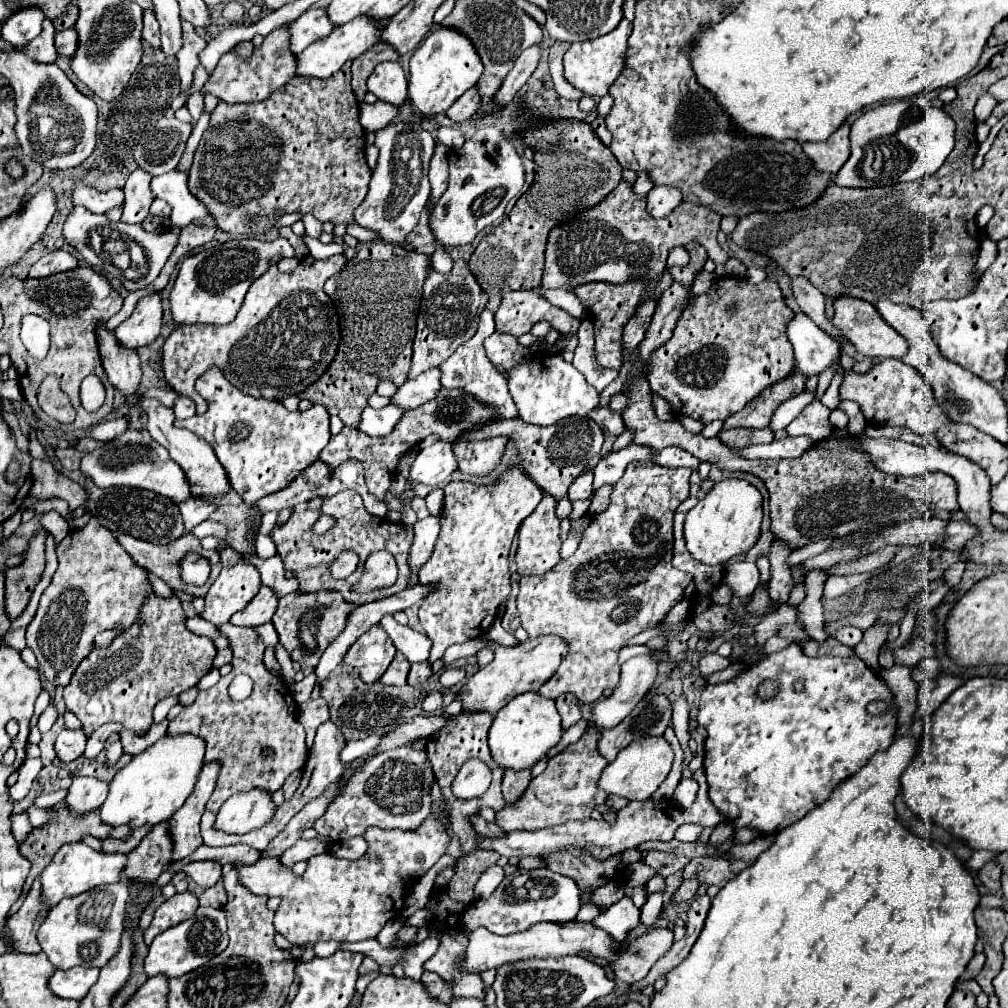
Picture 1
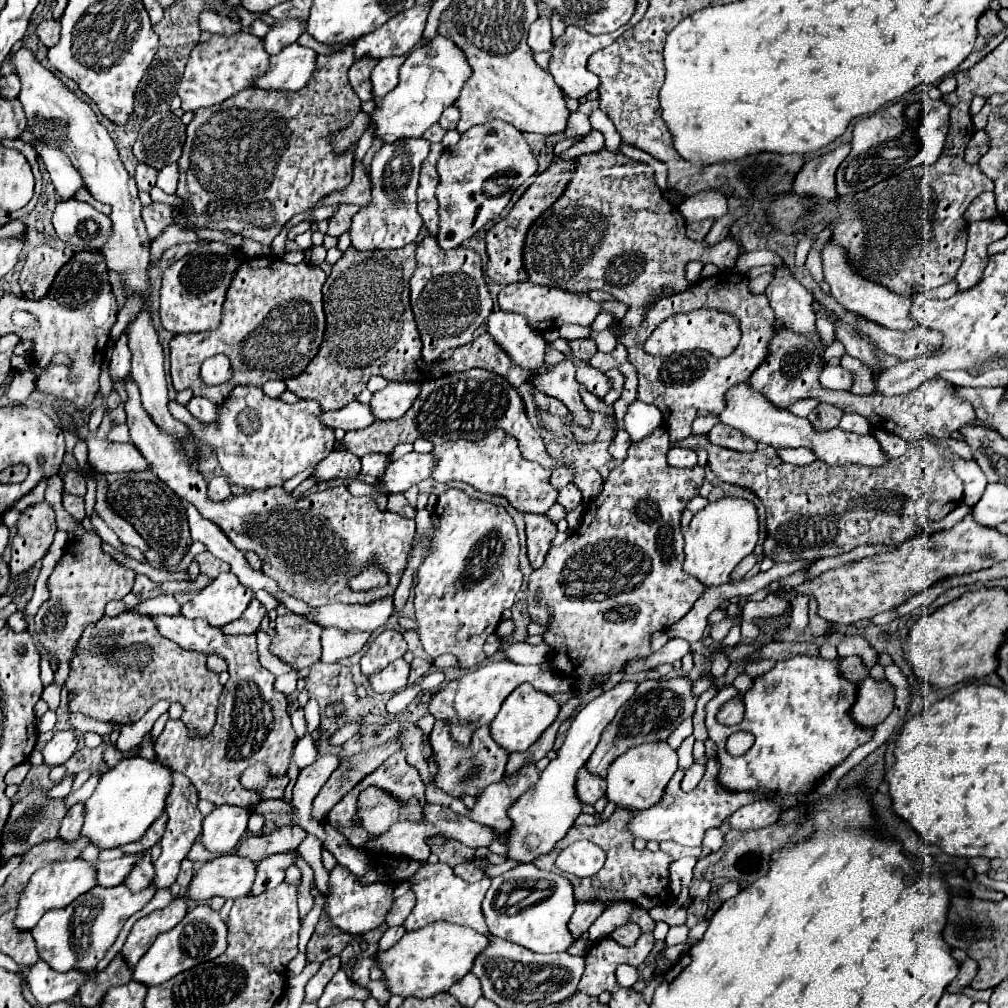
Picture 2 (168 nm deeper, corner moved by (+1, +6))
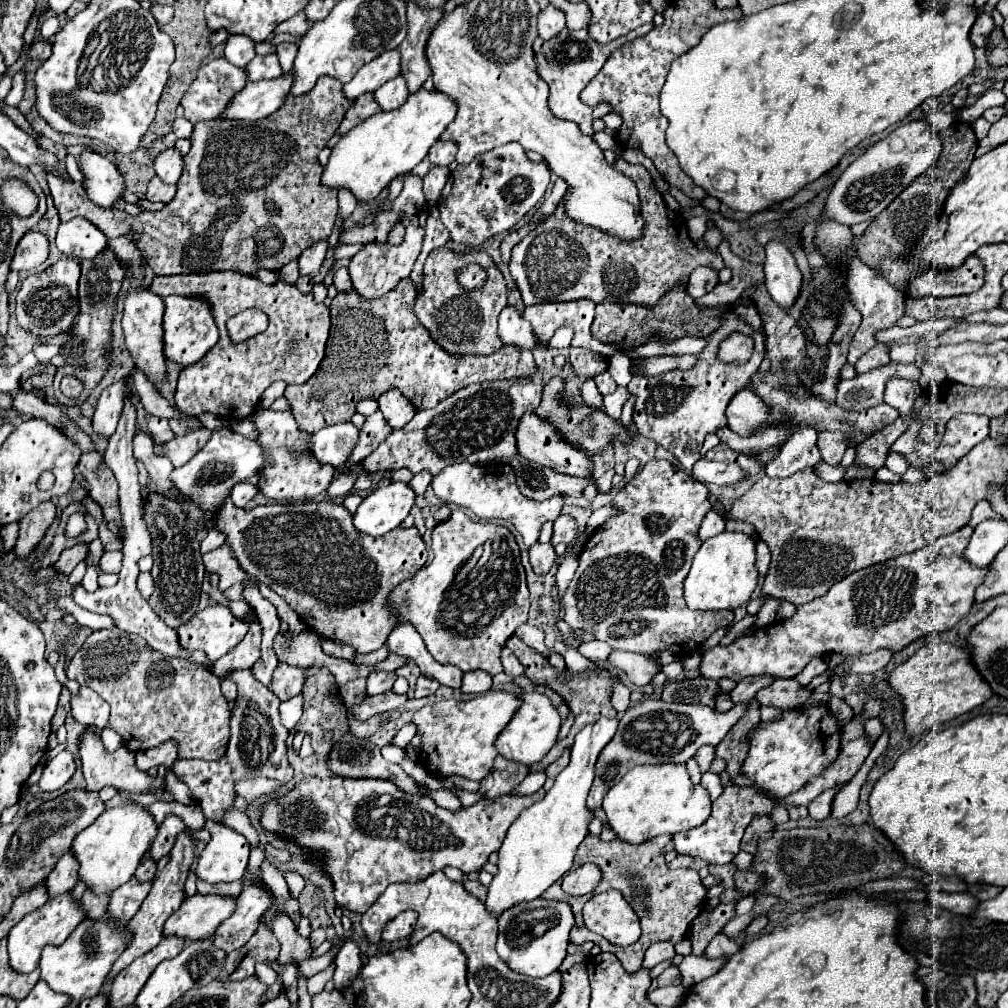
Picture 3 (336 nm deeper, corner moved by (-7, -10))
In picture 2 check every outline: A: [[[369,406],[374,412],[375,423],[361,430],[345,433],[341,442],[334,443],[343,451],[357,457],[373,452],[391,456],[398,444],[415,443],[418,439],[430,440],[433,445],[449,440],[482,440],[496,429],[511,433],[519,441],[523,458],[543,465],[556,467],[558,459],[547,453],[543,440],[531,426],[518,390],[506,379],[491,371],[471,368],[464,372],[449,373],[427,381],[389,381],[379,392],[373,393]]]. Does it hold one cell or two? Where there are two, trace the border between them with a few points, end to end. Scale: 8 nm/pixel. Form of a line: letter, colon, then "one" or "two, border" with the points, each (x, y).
A: two, border (423, 382), (416, 398), (399, 417), (376, 421)

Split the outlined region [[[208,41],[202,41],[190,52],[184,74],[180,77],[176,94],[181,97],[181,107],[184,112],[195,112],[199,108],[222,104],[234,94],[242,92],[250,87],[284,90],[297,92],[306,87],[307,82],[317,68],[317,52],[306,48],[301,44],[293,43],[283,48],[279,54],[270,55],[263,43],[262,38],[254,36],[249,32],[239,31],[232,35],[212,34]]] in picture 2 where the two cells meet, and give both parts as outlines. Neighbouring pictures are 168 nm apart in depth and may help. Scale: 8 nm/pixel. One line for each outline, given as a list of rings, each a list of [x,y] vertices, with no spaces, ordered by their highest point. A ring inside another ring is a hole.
[[[244,31],[212,35],[208,41],[198,43],[191,50],[184,74],[180,77],[176,94],[181,97],[180,108],[184,112],[222,104],[234,94],[252,87],[269,68],[272,55],[267,53],[262,38]]]
[[[293,43],[272,55],[267,72],[252,87],[297,92],[306,87],[317,68],[317,52]]]

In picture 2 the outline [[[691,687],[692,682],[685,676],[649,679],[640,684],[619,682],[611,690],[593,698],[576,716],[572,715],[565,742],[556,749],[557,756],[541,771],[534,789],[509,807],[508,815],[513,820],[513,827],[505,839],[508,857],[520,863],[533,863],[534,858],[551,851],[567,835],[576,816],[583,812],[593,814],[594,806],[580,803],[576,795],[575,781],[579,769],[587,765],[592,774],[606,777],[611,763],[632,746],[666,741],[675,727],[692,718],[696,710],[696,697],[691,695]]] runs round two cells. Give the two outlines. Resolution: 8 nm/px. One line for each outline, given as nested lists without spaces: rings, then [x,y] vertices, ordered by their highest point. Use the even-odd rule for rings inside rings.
[[[685,676],[645,680],[640,682],[637,691],[623,707],[619,708],[613,721],[605,728],[595,751],[586,763],[592,774],[606,777],[609,766],[618,756],[632,746],[643,743],[666,741],[675,727],[683,720],[690,719],[696,710],[696,697],[691,695],[692,682]]]
[[[619,682],[611,690],[605,690],[603,694],[593,698],[576,716],[572,715],[565,742],[556,749],[557,756],[541,771],[534,789],[520,796],[517,803],[509,807],[508,815],[513,820],[513,827],[505,839],[509,858],[520,863],[533,863],[534,858],[551,851],[555,844],[567,835],[568,830],[574,825],[576,816],[584,814],[583,812],[589,814],[595,812],[594,806],[584,805],[577,798],[575,791],[577,774],[589,761],[605,728],[613,721],[619,708],[635,694],[637,687],[637,682]]]

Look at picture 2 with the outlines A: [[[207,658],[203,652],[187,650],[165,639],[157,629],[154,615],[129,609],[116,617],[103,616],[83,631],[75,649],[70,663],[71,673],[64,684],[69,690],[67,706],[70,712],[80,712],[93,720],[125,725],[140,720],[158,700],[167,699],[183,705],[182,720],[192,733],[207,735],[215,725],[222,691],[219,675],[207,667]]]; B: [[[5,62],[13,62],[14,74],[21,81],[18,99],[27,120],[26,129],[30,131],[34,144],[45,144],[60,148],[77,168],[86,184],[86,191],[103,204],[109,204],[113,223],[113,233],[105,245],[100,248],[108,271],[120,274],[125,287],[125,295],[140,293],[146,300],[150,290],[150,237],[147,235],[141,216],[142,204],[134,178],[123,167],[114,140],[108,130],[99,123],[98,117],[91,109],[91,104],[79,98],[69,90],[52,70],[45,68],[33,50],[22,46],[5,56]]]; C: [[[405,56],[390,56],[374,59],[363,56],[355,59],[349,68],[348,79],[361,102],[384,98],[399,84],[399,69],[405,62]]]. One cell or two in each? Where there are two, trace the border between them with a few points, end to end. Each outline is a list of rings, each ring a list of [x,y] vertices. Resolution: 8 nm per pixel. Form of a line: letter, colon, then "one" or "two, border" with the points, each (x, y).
A: one
B: one
C: two, border (378, 59), (369, 75), (371, 93), (374, 98)

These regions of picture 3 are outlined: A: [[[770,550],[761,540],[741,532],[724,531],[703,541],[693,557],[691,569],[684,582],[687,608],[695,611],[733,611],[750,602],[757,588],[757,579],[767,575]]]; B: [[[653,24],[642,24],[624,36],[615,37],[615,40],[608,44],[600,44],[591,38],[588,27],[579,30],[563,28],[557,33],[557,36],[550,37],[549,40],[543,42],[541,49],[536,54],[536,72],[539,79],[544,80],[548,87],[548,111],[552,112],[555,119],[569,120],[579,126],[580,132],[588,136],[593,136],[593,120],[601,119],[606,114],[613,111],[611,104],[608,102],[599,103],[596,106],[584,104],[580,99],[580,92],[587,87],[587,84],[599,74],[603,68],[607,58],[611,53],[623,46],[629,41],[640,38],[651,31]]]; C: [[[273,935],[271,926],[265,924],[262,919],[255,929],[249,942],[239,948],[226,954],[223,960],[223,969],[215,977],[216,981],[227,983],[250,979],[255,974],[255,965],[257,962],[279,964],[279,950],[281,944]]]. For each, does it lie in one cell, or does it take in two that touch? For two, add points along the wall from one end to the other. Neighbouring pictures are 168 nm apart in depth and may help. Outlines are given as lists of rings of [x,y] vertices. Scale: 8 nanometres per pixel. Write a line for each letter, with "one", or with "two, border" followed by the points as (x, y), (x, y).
A: two, border (756, 540), (755, 567), (760, 575)
B: one
C: one

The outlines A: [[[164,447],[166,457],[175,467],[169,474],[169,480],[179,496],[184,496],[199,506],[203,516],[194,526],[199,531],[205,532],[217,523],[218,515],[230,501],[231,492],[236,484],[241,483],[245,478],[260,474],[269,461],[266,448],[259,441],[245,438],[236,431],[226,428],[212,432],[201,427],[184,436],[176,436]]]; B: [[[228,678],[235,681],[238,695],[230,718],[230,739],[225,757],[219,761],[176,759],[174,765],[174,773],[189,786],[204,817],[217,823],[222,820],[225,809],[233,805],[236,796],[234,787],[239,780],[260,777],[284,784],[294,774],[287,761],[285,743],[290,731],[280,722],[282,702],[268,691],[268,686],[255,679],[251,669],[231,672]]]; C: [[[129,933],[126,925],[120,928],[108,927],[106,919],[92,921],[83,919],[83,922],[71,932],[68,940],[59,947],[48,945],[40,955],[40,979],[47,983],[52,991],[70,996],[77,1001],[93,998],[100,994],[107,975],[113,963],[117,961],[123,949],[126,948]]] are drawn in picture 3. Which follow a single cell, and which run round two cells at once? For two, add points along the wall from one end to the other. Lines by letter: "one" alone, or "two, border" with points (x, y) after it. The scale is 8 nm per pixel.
A: two, border (212, 432), (201, 449), (175, 469)
B: one
C: one

